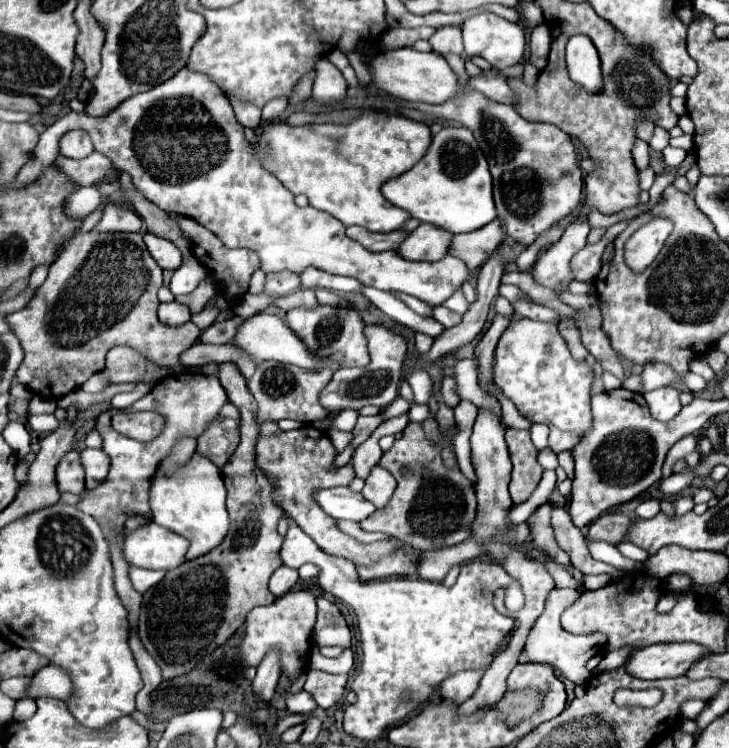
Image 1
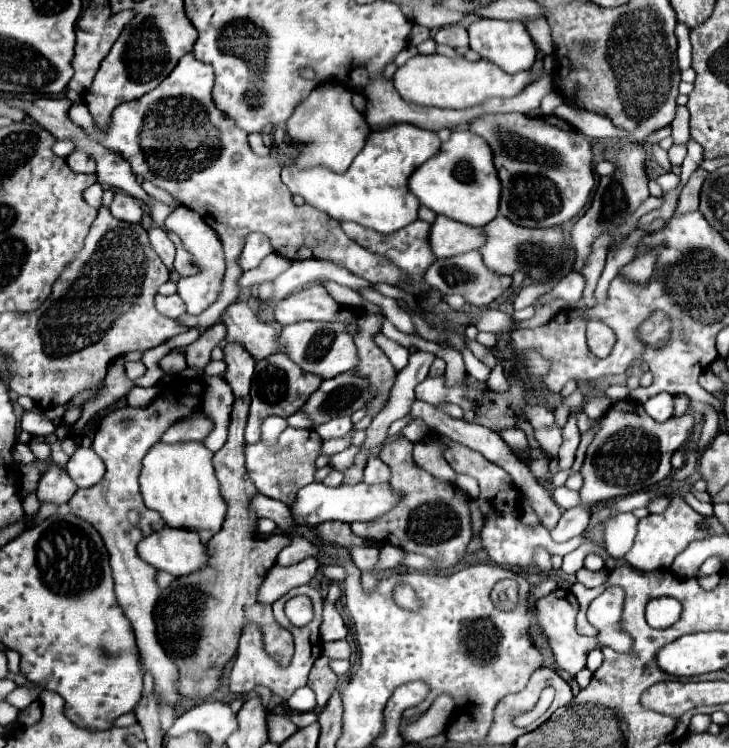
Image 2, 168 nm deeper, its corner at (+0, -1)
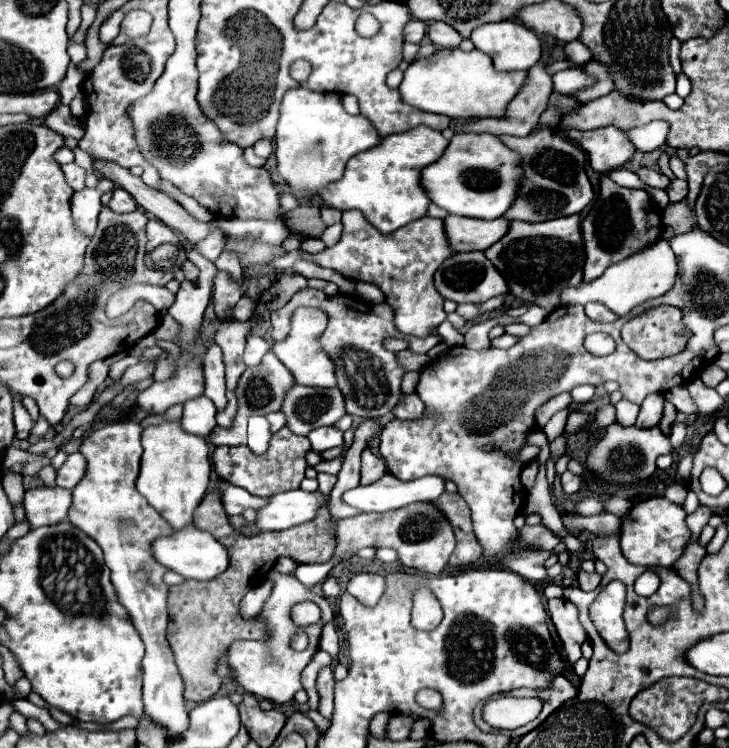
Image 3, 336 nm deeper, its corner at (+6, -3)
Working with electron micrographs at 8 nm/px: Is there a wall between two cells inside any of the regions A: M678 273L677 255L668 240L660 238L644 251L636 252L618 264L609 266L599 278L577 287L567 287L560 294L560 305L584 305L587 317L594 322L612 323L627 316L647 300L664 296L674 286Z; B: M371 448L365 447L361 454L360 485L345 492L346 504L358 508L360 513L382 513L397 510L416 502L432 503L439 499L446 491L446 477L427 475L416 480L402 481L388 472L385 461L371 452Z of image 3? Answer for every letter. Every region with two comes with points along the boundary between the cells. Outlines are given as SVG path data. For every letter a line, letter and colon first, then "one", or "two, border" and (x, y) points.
A: two, border (584, 305), (589, 301), (600, 302), (606, 305), (618, 317)
B: two, border (387, 472), (372, 483), (360, 485)

